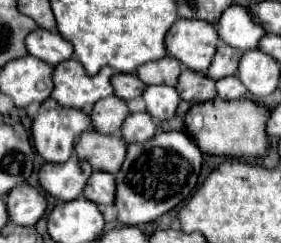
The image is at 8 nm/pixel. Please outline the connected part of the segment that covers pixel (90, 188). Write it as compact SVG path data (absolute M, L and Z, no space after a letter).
M93 172L83 188L83 196L95 204L113 204L113 174Z

